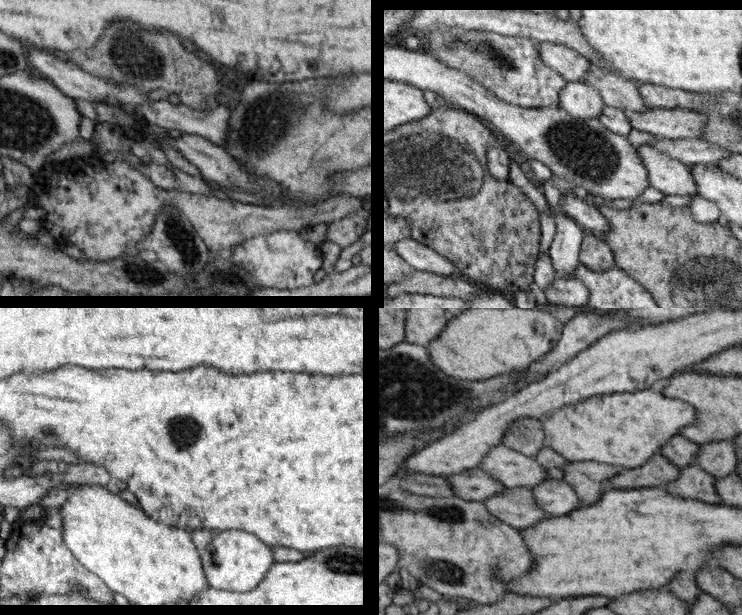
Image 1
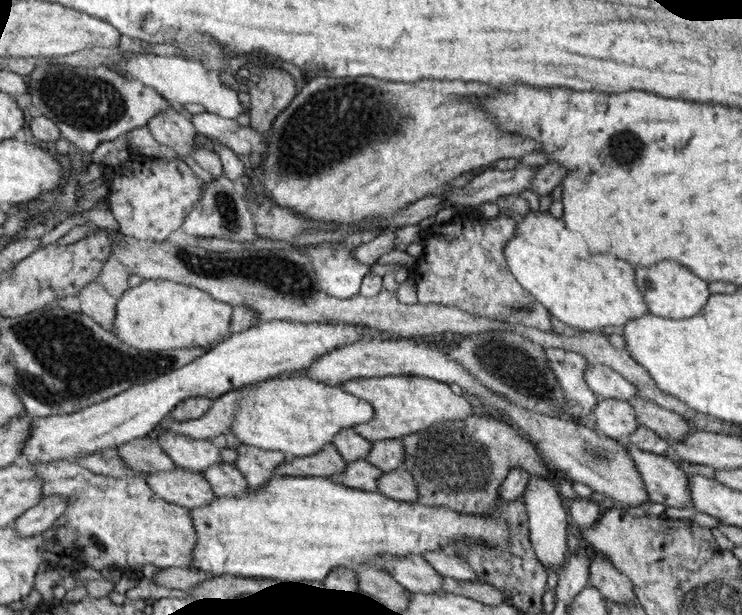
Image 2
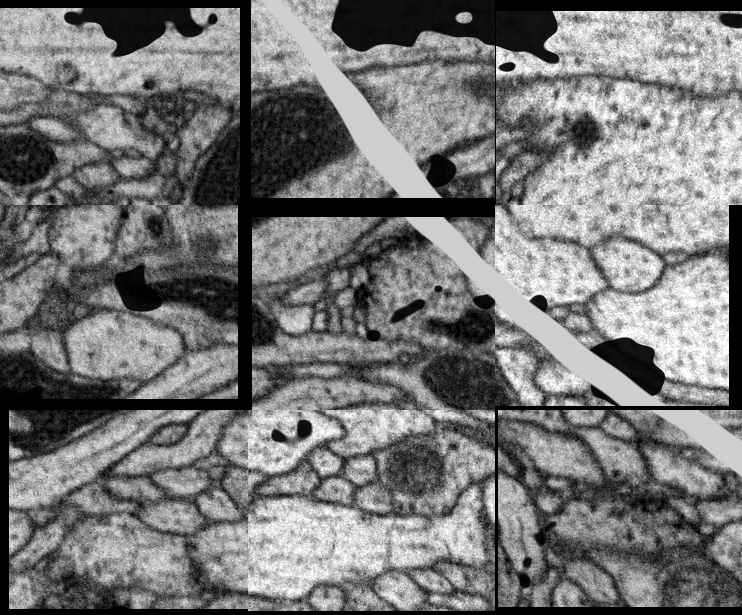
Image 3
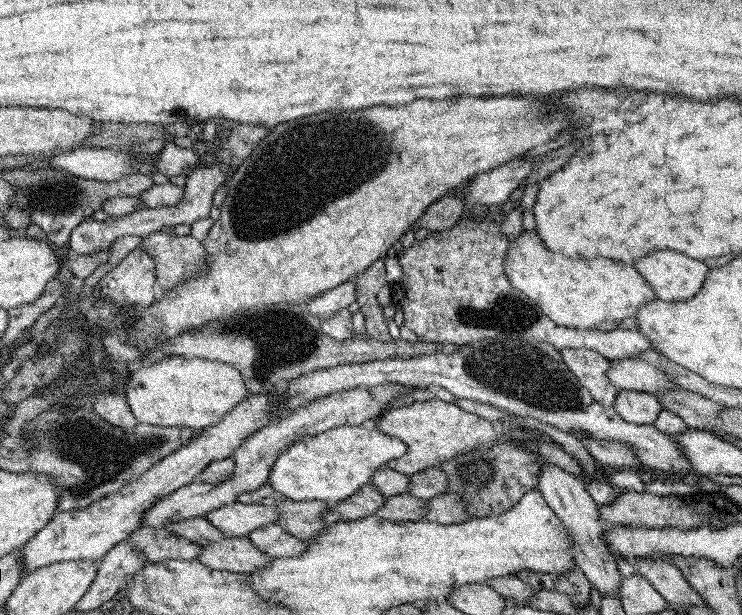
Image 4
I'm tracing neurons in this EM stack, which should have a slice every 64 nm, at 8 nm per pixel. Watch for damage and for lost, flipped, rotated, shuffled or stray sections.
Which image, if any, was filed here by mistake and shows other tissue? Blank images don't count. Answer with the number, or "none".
none

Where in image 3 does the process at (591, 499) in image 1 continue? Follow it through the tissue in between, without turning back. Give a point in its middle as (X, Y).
(247, 488)

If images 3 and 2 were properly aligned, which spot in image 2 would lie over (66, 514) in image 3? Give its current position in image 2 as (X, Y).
(87, 478)

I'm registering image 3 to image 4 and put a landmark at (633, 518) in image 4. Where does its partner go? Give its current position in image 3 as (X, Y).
(573, 524)

